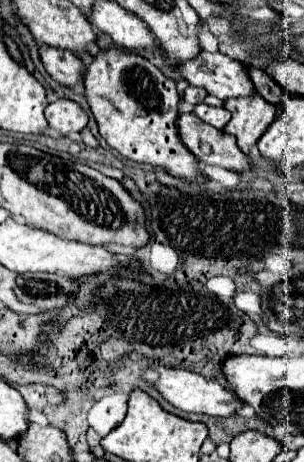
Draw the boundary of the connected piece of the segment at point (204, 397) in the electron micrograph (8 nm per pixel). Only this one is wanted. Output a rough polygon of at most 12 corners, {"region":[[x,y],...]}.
{"region":[[151,366],[175,408],[233,416],[243,402],[201,374]]}

